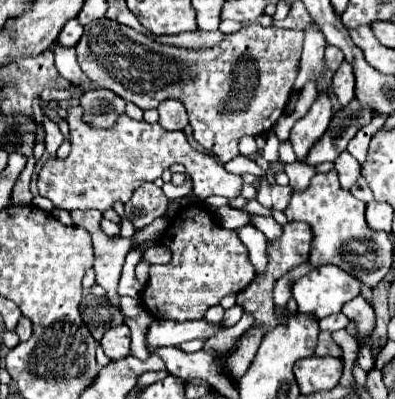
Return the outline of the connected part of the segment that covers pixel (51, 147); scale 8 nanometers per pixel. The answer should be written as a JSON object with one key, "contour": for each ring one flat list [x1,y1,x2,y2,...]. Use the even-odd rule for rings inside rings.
{"contour":[[43,114,43,120,45,129,45,149,51,155,55,155,58,147,64,140,64,136,57,123,51,121,45,114]]}

